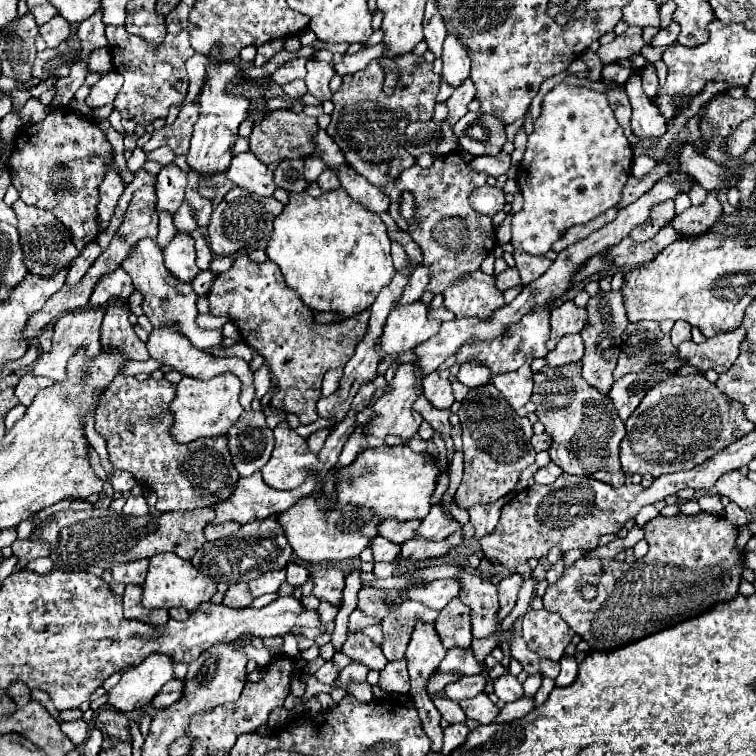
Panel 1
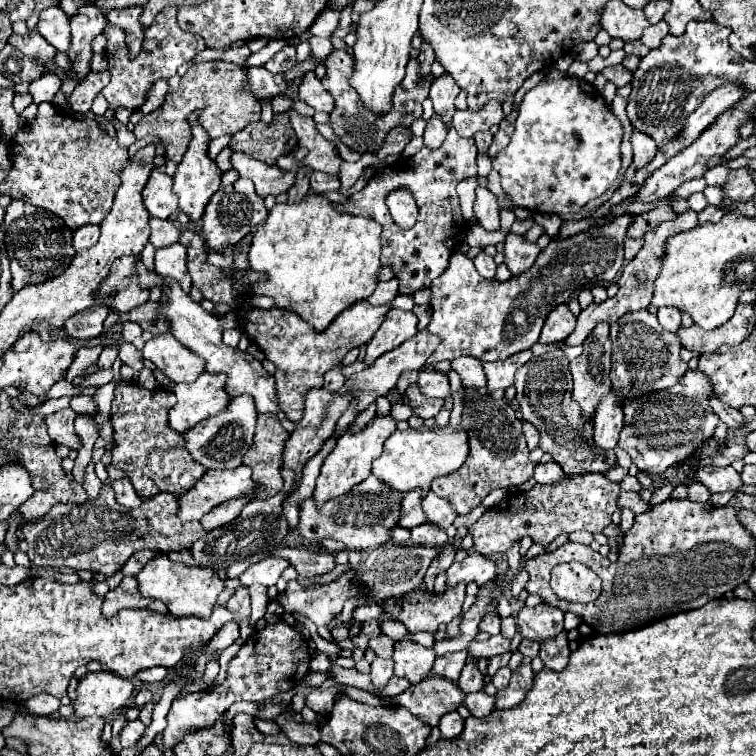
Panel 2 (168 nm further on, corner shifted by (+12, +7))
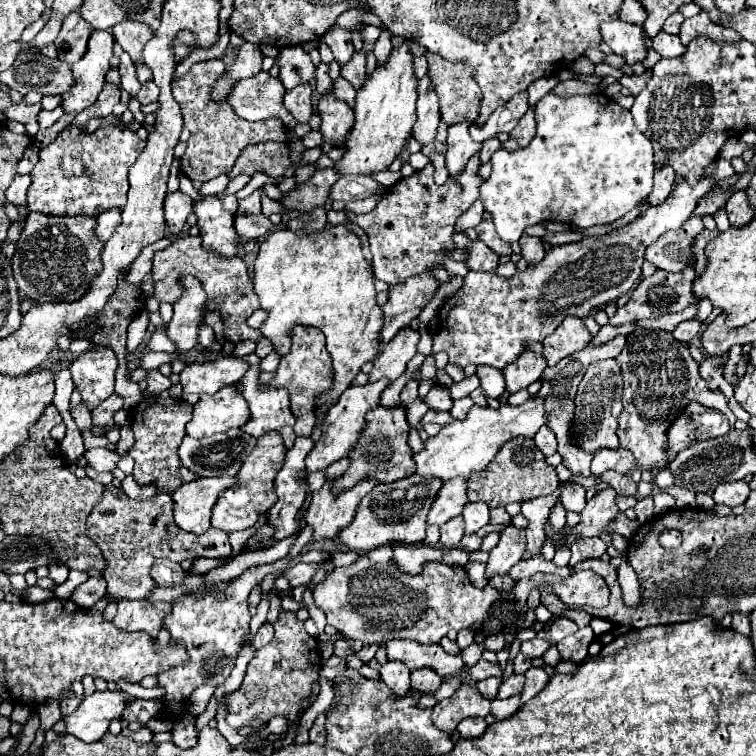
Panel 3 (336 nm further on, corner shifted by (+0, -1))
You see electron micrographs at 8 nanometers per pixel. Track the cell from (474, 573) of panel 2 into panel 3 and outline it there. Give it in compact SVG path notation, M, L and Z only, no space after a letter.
M512 524L500 532L500 542L490 552L490 560L486 564L486 576L508 574L508 570L524 558L526 552L526 530L518 530Z

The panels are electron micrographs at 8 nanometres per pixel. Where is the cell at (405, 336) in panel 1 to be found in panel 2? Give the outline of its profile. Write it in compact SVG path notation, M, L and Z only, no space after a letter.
M390 308L384 322L380 324L374 338L366 344L366 364L372 364L384 352L400 346L404 340L412 338L418 332L418 318L414 312L406 312L400 308Z

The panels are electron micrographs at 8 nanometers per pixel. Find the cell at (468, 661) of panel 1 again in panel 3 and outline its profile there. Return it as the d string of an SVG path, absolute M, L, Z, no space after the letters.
M534 638L534 640L528 640L528 642L524 642L522 644L522 648L520 648L520 652L524 652L524 654L528 654L528 656L544 656L544 652L550 648L552 644L548 642L548 640L542 640L542 638Z

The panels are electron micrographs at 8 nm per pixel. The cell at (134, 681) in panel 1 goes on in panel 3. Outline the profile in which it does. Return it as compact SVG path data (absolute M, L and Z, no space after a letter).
M94 692L92 696L86 696L76 712L64 716L66 732L84 740L84 742L96 742L100 736L106 734L108 724L112 718L122 718L126 702L122 700L122 692Z

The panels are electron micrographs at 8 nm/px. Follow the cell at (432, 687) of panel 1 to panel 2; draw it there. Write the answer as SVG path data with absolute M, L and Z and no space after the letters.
M464 650L438 656L436 662L434 662L434 666L432 666L432 674L456 682L458 676L460 676L460 670L462 670L464 664L466 664L466 658L468 658L468 654L466 654Z

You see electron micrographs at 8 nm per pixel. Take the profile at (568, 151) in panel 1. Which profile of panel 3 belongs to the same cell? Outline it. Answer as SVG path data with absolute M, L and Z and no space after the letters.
M548 92L536 106L534 106L534 114L536 114L536 136L534 140L526 146L526 148L518 148L518 150L496 150L490 158L492 164L492 174L480 184L480 200L484 202L484 210L492 216L494 226L498 236L504 240L504 236L508 238L520 238L524 228L530 224L538 224L542 220L552 220L552 222L570 222L572 226L580 226L580 228L588 228L588 226L598 226L598 224L612 224L618 218L622 218L626 212L630 212L632 208L636 208L640 202L644 202L648 198L648 194L652 192L652 176L654 176L654 152L652 152L652 142L636 128L630 110L622 108L618 102L614 102L612 98L604 96L604 94L588 94L588 96L558 96L554 92Z

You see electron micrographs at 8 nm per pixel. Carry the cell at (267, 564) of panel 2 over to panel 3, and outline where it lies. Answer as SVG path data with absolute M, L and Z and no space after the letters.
M300 562L296 564L294 568L290 568L288 572L284 572L284 576L288 578L290 586L310 586L312 584L312 578L314 574L320 570L320 564L306 564L306 562Z

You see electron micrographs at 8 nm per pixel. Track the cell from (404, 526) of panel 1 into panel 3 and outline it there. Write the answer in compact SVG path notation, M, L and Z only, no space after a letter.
M462 476L448 480L448 482L442 486L442 490L438 492L438 496L436 496L436 500L434 500L432 508L430 508L428 524L442 526L442 524L446 524L452 516L462 514L462 508L468 504L466 488L468 488L468 480L462 478Z

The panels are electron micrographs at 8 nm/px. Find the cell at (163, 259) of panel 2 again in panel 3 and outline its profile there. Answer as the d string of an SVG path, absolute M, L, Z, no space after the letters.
M184 276L184 294L174 304L174 316L168 324L168 338L176 344L176 352L186 354L198 344L198 324L204 314L204 288L196 278Z

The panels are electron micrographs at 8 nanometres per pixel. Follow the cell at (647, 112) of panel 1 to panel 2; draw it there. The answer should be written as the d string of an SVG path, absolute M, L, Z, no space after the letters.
M632 130L630 144L632 144L632 150L634 150L634 166L636 168L646 166L656 154L656 142L650 140L650 136L640 132L640 130Z

